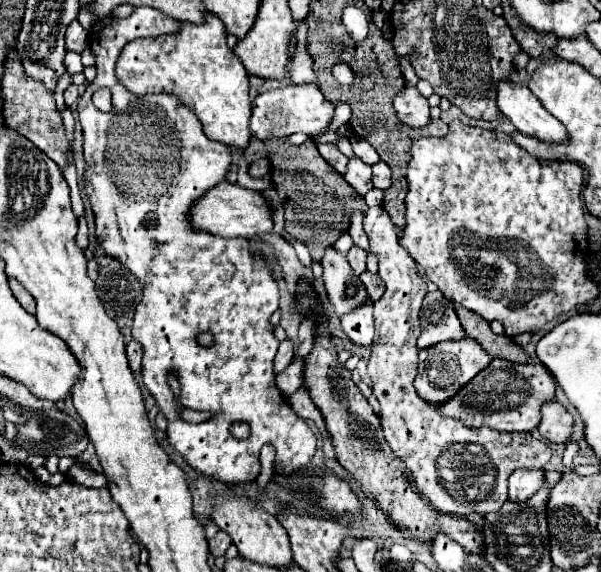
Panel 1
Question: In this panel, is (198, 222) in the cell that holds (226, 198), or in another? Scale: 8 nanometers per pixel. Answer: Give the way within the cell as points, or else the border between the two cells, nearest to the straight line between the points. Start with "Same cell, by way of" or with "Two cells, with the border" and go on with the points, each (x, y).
Same cell, by way of (211, 195)

